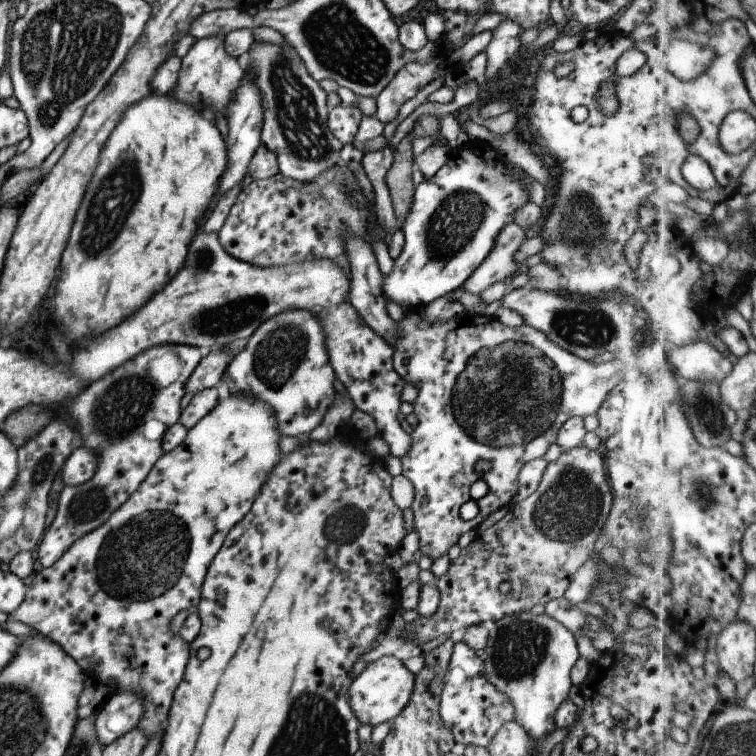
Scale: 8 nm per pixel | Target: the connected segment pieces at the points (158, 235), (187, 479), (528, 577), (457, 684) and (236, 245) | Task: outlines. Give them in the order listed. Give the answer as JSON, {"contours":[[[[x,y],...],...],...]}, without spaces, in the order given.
{"contours":[[[[150,94],[146,98],[142,98],[140,102],[132,104],[120,124],[114,128],[112,136],[108,138],[108,142],[104,144],[102,152],[100,152],[100,160],[98,160],[98,168],[94,170],[92,178],[90,178],[90,184],[86,186],[86,192],[84,192],[84,198],[82,198],[82,204],[80,204],[80,210],[78,210],[78,216],[74,220],[74,226],[72,226],[72,234],[70,234],[70,240],[66,244],[65,250],[62,254],[62,262],[60,262],[60,282],[56,286],[56,298],[50,300],[48,308],[54,312],[54,316],[58,318],[58,324],[60,328],[66,332],[66,334],[74,334],[74,338],[86,338],[94,332],[104,332],[106,328],[112,328],[116,324],[120,324],[126,316],[130,316],[132,312],[136,312],[140,306],[144,306],[154,290],[162,288],[174,272],[178,272],[178,268],[182,266],[184,262],[184,256],[188,252],[188,242],[192,240],[192,234],[194,237],[201,230],[196,228],[198,226],[198,218],[204,218],[206,210],[210,208],[216,192],[218,192],[218,184],[220,184],[220,178],[226,170],[226,164],[228,164],[228,148],[226,143],[222,139],[218,128],[216,127],[215,118],[210,120],[206,113],[200,114],[196,108],[176,100],[174,96],[164,96],[164,94]]],[[[230,394],[226,400],[216,404],[216,408],[204,416],[198,424],[195,424],[191,429],[187,429],[186,439],[181,445],[176,446],[171,452],[165,453],[156,462],[153,470],[150,470],[148,477],[142,482],[139,490],[136,490],[126,500],[126,503],[110,516],[109,520],[74,542],[62,555],[62,558],[57,560],[52,566],[43,568],[41,572],[36,573],[33,583],[26,591],[22,604],[9,615],[15,621],[24,622],[24,624],[32,626],[32,628],[42,632],[46,638],[50,638],[52,642],[60,644],[62,650],[78,662],[84,675],[88,675],[88,678],[91,678],[95,683],[110,688],[111,694],[133,691],[142,695],[145,700],[145,714],[136,728],[147,736],[147,740],[156,733],[159,736],[162,734],[162,728],[167,722],[176,688],[184,677],[185,667],[189,660],[189,644],[179,634],[171,634],[169,630],[170,620],[178,612],[195,610],[200,603],[201,587],[210,564],[220,551],[220,548],[222,548],[230,530],[233,530],[234,526],[237,526],[246,517],[246,514],[250,513],[260,490],[265,486],[274,468],[282,459],[280,439],[278,424],[276,424],[276,414],[274,414],[272,406],[268,406],[266,402],[262,402],[262,400],[254,398],[254,396],[248,396],[248,394]]],[[[579,445],[566,450],[556,461],[548,463],[538,489],[525,500],[512,505],[508,510],[508,514],[506,514],[500,522],[494,524],[494,526],[482,532],[482,534],[478,534],[477,538],[468,547],[462,548],[460,556],[451,562],[448,572],[437,582],[437,588],[439,589],[439,606],[434,614],[430,617],[422,617],[419,615],[414,622],[410,622],[410,624],[405,623],[404,629],[401,631],[401,636],[413,644],[425,644],[442,636],[449,637],[452,632],[456,632],[456,630],[462,630],[462,628],[468,629],[470,626],[479,625],[481,622],[488,622],[488,620],[495,622],[506,616],[513,616],[523,611],[531,611],[532,608],[538,606],[538,604],[546,605],[555,599],[565,597],[566,590],[570,587],[576,572],[591,556],[595,542],[602,534],[603,527],[610,516],[613,492],[610,484],[608,484],[608,480],[609,476],[606,476],[606,468],[604,468],[602,456],[600,456],[598,452],[588,450],[588,448],[584,446]]],[[[465,643],[453,646],[443,681],[439,714],[452,732],[454,741],[464,745],[488,747],[496,732],[514,719],[511,703],[487,680],[483,661]]],[[[339,162],[318,176],[314,182],[298,182],[277,173],[266,179],[252,181],[240,191],[236,202],[230,207],[230,212],[224,221],[224,226],[217,232],[218,242],[222,248],[236,260],[258,266],[270,268],[271,266],[292,266],[304,264],[314,260],[334,260],[346,274],[350,273],[350,262],[346,260],[344,252],[344,234],[356,234],[372,247],[375,239],[384,241],[384,229],[377,220],[374,200],[368,202],[359,185],[354,172],[349,169],[347,162]]]]}

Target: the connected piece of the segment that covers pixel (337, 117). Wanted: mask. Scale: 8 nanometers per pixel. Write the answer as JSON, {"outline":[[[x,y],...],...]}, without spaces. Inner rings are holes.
{"outline":[[[340,103],[328,112],[327,125],[330,132],[344,144],[352,143],[360,126],[363,114],[355,107]]]}

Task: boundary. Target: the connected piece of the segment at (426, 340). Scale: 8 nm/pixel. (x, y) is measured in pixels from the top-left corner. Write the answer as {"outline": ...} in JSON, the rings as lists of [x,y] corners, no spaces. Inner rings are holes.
{"outline":[[[424,307],[420,309],[403,308],[404,318],[398,322],[398,328],[400,328],[400,336],[396,338],[394,342],[395,351],[393,352],[393,366],[396,372],[403,377],[406,383],[414,384],[418,388],[418,397],[414,400],[414,416],[418,420],[418,424],[413,428],[411,437],[411,446],[404,457],[400,457],[402,461],[402,475],[406,476],[412,482],[415,489],[415,496],[411,505],[412,512],[414,513],[414,530],[419,537],[419,550],[425,555],[434,559],[441,555],[446,555],[450,551],[450,547],[457,544],[458,538],[464,534],[475,529],[482,523],[491,513],[502,509],[503,507],[509,507],[512,500],[519,492],[519,475],[522,468],[530,463],[532,460],[542,459],[546,454],[549,447],[556,443],[558,431],[561,426],[572,417],[585,417],[586,415],[597,414],[602,402],[606,400],[606,396],[610,393],[610,390],[617,386],[622,378],[622,373],[618,368],[620,363],[603,363],[595,364],[593,361],[582,360],[566,350],[562,350],[554,341],[551,341],[543,332],[536,330],[536,328],[524,323],[518,328],[510,328],[502,324],[495,317],[475,315],[465,311],[464,313],[452,316],[450,320],[444,320],[444,322],[434,322],[430,324],[428,320],[424,320]],[[479,460],[485,460],[492,463],[492,468],[484,474],[479,474],[476,471],[476,462]],[[478,479],[483,479],[488,485],[488,494],[476,501],[480,512],[476,518],[465,522],[460,517],[460,508],[463,504],[472,500],[470,496],[470,487]]]}

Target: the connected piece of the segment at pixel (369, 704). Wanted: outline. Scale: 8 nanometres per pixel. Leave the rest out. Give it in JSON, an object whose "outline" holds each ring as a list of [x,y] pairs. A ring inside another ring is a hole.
{"outline":[[[382,656],[368,663],[349,685],[349,706],[361,725],[372,727],[391,722],[408,705],[413,694],[415,676],[394,656]]]}

